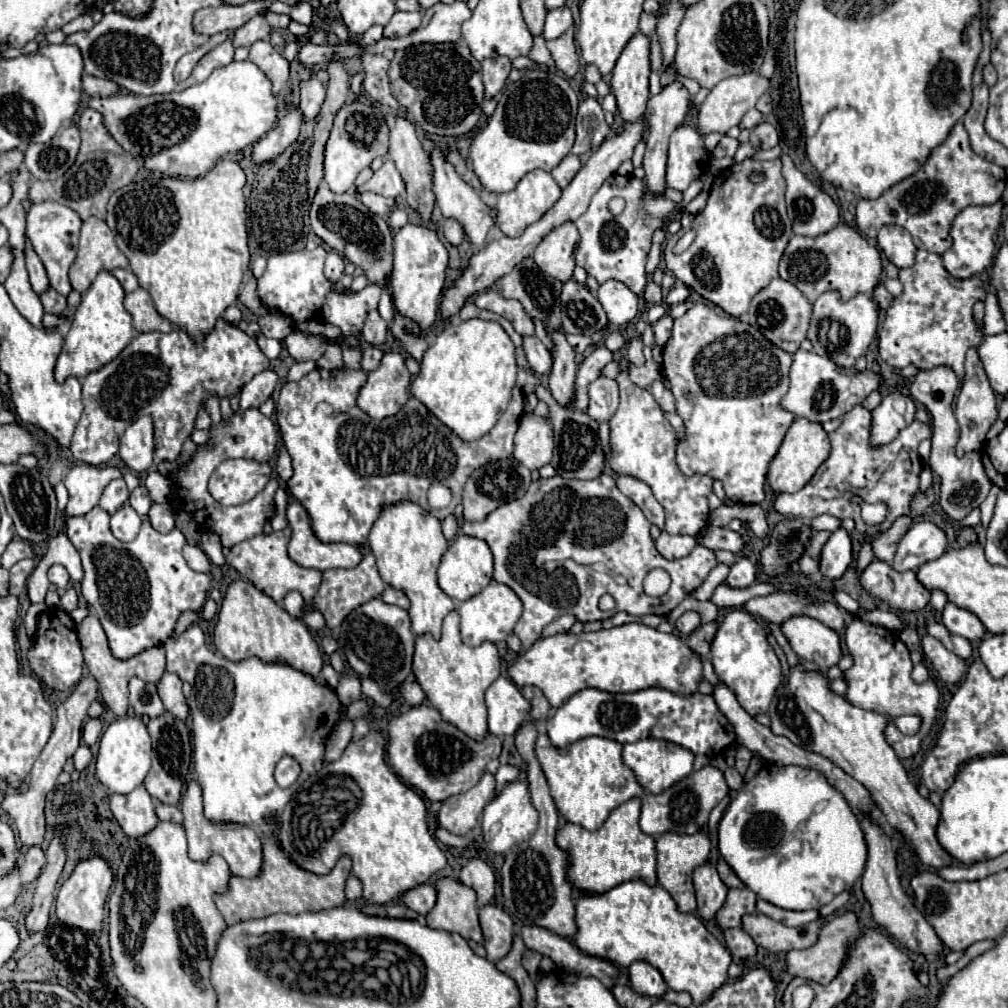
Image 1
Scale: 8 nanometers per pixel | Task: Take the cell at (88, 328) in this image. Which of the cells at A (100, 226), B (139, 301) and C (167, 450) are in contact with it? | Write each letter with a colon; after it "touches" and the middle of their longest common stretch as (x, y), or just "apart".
A: touches (94, 278)
B: touches (129, 313)
C: touches (109, 360)

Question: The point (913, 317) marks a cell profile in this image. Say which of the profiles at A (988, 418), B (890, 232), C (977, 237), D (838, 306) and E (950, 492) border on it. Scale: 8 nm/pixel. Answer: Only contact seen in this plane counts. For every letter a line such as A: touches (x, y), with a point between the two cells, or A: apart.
A: touches (964, 363)
B: touches (914, 262)
C: touches (952, 274)
D: touches (878, 326)
E: touches (944, 366)

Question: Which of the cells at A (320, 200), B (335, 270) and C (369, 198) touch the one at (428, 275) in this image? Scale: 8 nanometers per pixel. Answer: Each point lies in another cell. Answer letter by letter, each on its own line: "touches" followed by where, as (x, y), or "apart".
A: touches (392, 267)
B: apart
C: apart

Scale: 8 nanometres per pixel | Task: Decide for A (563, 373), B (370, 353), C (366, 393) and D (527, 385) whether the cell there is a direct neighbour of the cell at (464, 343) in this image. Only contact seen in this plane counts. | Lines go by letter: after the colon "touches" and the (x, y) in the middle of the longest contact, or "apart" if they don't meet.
A: apart
B: apart
C: touches (409, 386)
D: touches (516, 376)

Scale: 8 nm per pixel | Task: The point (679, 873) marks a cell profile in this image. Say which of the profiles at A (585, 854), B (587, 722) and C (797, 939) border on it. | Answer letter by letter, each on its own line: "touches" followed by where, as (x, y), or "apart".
A: touches (656, 860)
B: apart
C: apart

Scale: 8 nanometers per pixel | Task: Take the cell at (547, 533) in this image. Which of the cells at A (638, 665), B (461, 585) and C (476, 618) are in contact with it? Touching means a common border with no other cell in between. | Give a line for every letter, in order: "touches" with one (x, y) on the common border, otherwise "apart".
A: touches (531, 644)
B: touches (486, 544)
C: touches (516, 596)

